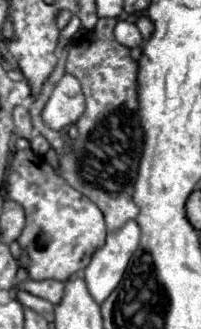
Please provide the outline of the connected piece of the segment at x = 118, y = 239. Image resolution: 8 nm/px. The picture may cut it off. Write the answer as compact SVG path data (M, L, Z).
M134 220L126 222L118 232L108 232L106 244L94 252L84 270L84 280L92 298L102 304L120 284L126 266L140 242L140 228Z

